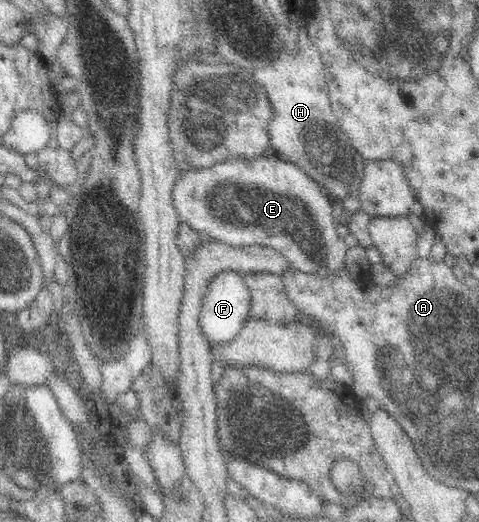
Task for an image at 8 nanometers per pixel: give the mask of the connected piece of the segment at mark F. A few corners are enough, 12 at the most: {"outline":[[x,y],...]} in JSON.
{"outline":[[234,271],[217,274],[202,299],[208,344],[229,341],[249,320],[250,293]]}

